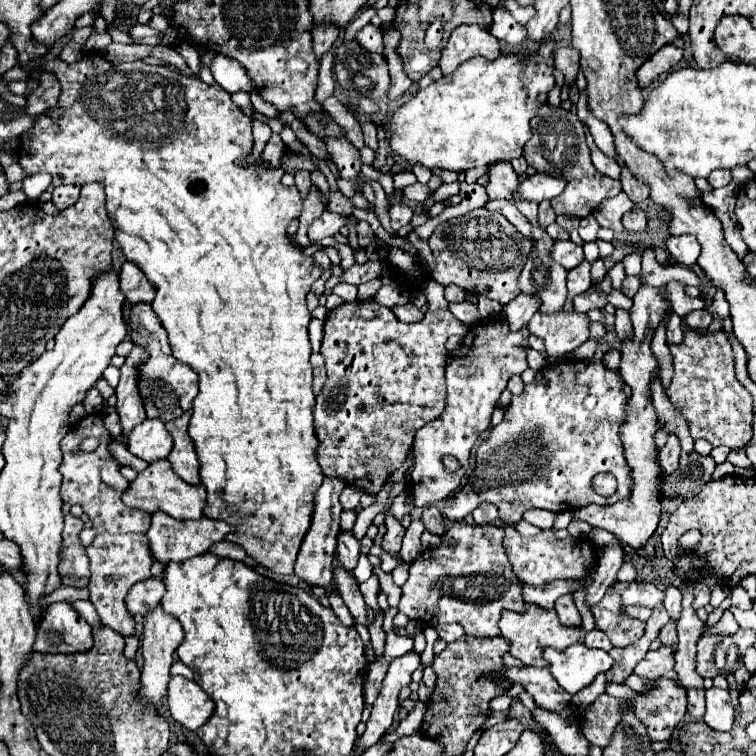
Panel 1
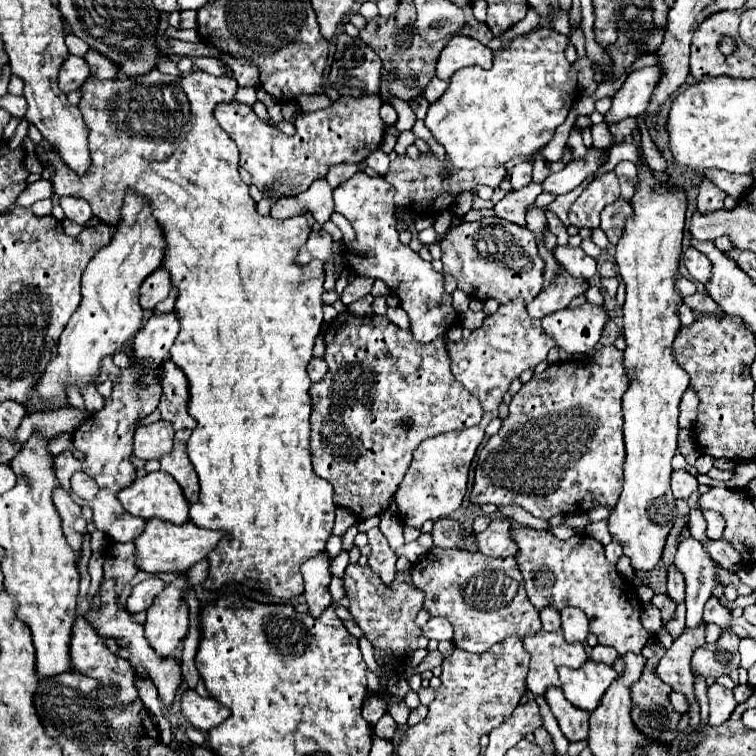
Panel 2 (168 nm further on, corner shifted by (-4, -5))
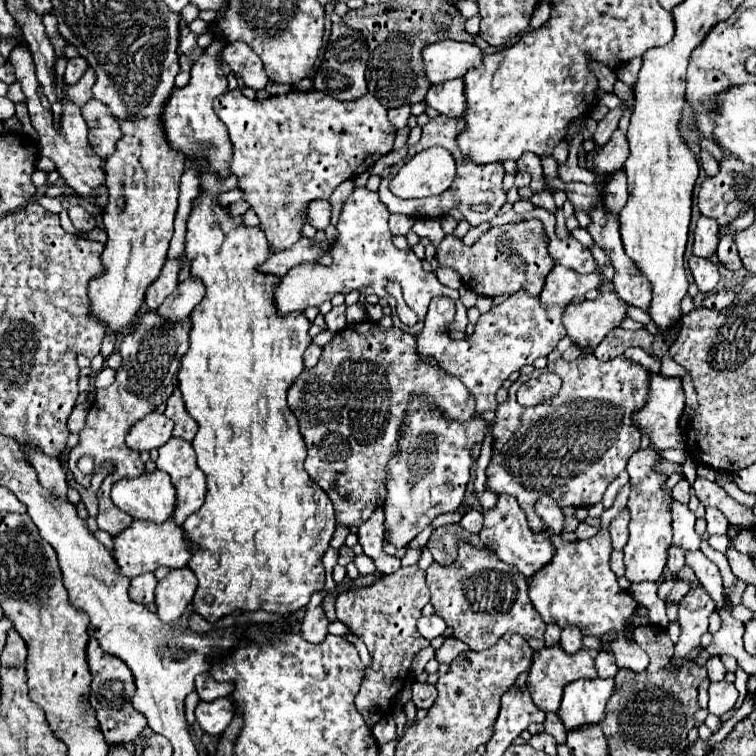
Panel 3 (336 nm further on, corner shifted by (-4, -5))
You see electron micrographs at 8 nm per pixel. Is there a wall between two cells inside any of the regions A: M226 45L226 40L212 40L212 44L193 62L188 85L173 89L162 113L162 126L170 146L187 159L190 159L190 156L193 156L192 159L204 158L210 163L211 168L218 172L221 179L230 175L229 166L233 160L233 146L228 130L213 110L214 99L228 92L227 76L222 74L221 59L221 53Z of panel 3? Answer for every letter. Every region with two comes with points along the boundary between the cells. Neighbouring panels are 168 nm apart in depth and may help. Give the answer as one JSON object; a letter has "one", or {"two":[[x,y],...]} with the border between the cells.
{"A":"one"}

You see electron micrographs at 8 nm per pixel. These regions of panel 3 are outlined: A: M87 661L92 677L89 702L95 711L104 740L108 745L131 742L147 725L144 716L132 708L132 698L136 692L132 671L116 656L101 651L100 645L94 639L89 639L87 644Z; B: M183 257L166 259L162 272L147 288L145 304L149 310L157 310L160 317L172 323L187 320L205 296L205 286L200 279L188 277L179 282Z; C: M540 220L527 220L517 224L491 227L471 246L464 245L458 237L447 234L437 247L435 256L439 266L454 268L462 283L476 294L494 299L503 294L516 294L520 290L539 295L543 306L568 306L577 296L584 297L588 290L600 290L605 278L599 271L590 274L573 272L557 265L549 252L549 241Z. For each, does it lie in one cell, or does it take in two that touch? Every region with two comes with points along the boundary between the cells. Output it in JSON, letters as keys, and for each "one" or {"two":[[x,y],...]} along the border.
{"A":"one","B":{"two":[[179,282],[167,296],[157,309]]},"C":{"two":[[557,265],[545,277],[539,294]]}}

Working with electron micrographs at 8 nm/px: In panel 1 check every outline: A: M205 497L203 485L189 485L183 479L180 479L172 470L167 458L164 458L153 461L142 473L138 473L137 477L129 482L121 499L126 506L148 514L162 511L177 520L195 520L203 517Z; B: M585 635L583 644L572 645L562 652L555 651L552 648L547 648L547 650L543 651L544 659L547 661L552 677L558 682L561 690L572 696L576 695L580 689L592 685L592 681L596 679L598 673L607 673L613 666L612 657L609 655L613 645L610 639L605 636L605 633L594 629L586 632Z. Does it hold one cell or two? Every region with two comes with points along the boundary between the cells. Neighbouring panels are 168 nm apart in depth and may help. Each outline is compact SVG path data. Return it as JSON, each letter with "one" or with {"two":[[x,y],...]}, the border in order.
{"A":"one","B":{"two":[[582,644],[589,648],[600,648],[608,652]]}}

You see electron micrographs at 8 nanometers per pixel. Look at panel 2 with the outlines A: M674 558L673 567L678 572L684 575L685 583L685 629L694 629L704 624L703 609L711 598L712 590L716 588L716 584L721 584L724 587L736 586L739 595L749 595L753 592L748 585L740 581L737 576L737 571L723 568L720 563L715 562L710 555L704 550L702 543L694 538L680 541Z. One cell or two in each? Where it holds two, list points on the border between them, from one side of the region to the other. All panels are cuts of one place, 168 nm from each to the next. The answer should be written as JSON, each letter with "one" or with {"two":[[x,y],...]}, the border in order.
{"A":"one"}

